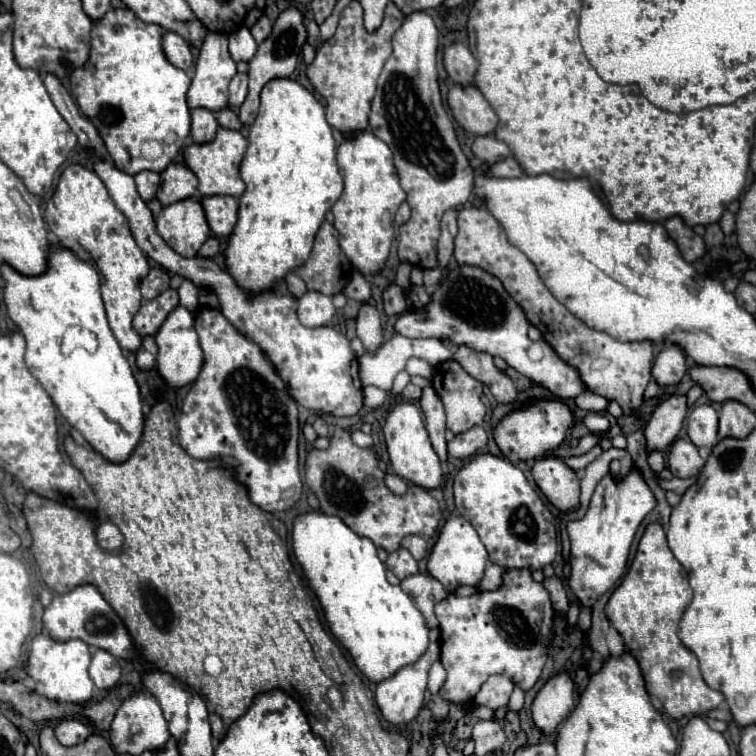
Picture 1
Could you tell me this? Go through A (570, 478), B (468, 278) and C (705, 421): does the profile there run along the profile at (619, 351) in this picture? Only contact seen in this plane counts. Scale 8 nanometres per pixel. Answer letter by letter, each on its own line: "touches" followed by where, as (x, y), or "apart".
A: apart
B: touches (502, 286)
C: apart

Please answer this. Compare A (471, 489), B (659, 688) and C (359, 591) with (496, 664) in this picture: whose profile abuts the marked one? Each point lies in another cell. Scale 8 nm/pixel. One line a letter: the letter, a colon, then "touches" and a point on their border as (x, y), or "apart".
A: touches (519, 568)
B: apart
C: touches (417, 608)

